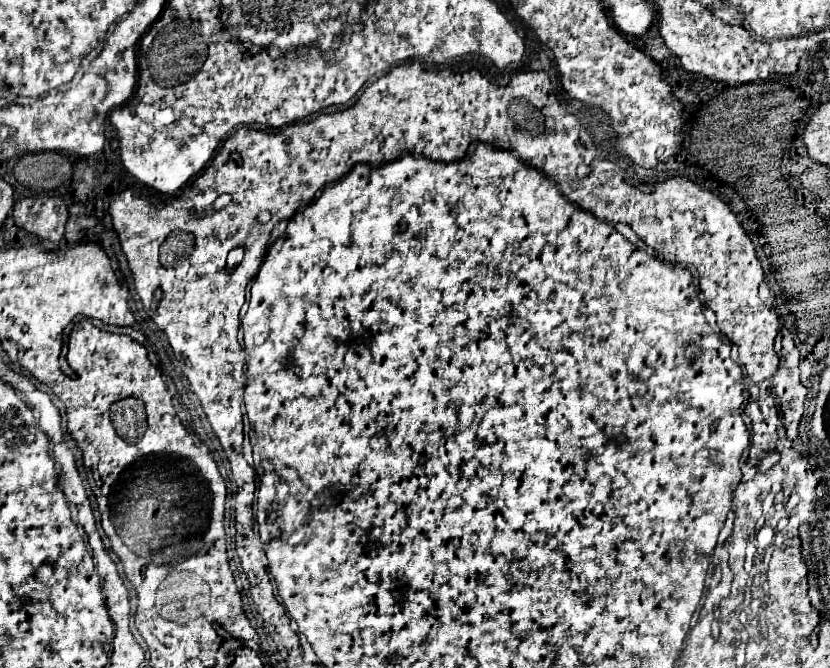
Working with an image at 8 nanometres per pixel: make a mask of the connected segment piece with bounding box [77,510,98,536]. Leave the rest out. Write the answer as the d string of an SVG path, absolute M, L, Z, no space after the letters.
M80 510L80 514L77 514L77 521L80 523L80 525L83 527L86 536L87 536L87 530L92 528L96 528L98 530L95 517L92 516L92 512L88 512L88 510Z

